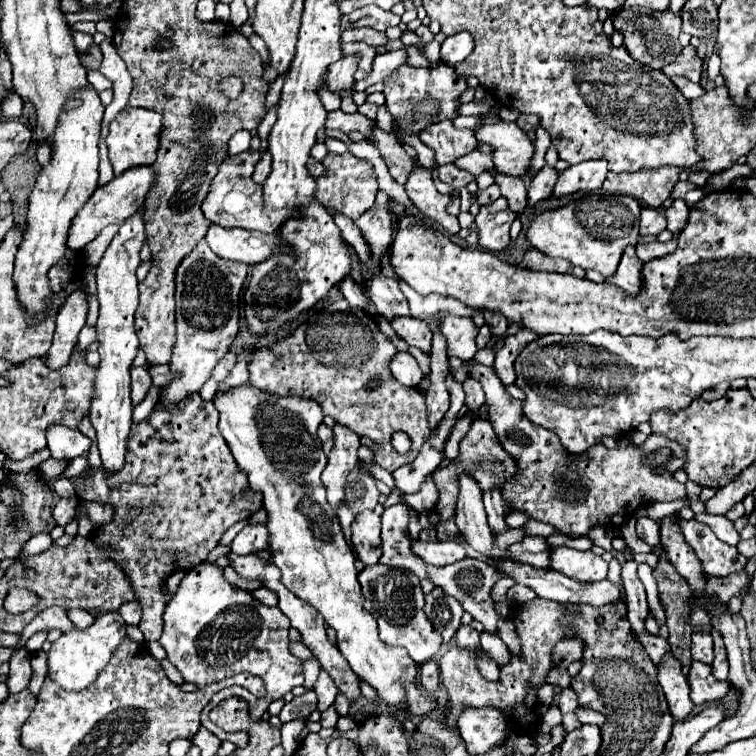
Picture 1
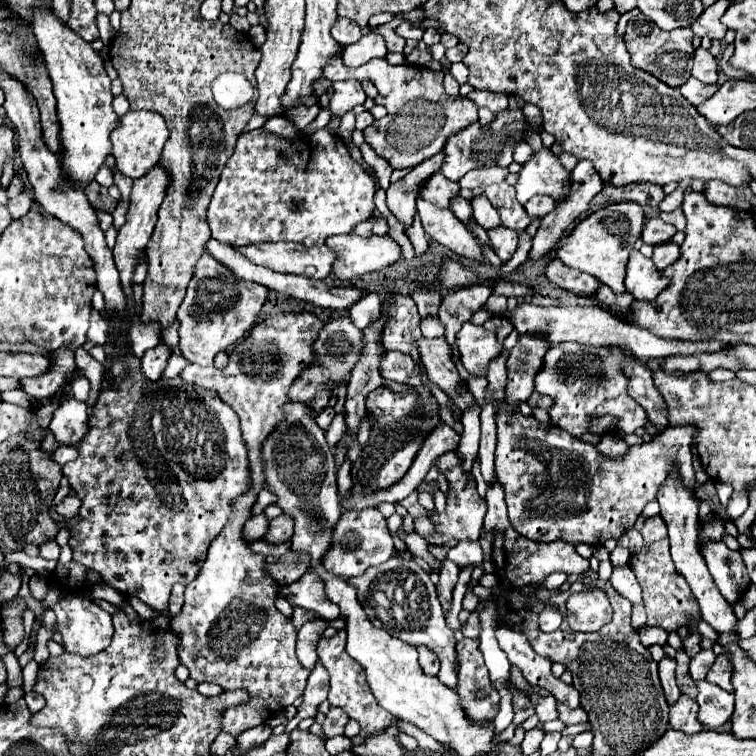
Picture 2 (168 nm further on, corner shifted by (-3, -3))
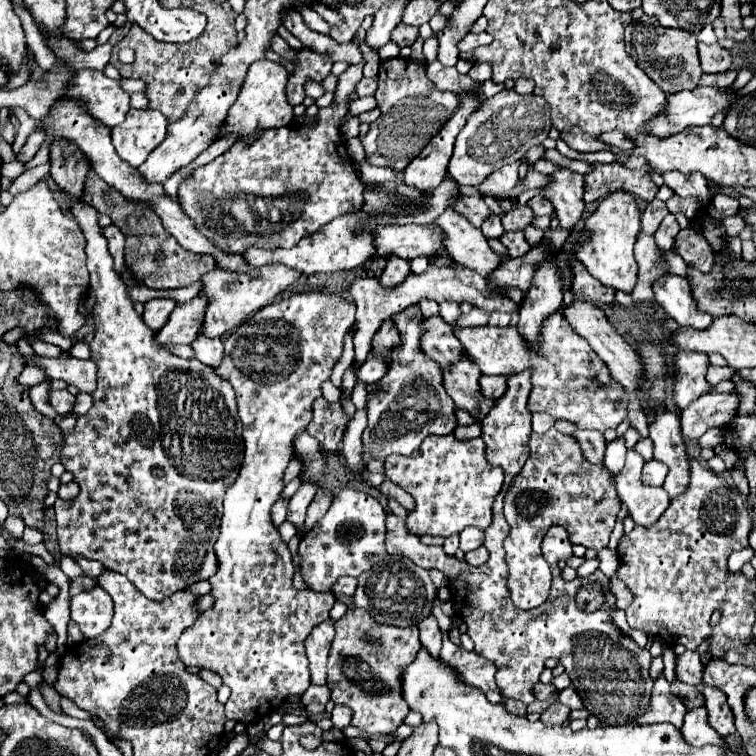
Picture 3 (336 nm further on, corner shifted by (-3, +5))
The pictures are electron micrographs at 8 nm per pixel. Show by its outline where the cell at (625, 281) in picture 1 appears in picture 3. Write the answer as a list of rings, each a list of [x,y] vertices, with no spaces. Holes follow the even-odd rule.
[[[672,272],[662,276],[662,280],[654,282],[654,296],[656,302],[666,310],[666,314],[674,318],[680,326],[706,328],[712,322],[708,314],[696,310],[694,298],[690,294],[690,284],[684,276]]]

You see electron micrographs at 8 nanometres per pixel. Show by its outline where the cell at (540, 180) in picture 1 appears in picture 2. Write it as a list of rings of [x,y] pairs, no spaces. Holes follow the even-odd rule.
[[[534,196],[524,208],[530,218],[544,218],[554,210],[554,200],[550,200],[550,196]]]

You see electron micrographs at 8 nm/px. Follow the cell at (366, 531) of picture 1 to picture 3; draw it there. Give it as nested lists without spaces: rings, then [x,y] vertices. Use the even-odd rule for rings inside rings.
[[[344,488],[334,500],[330,510],[316,522],[298,546],[302,558],[302,578],[308,588],[328,592],[338,576],[360,576],[366,568],[386,558],[384,534],[386,512],[382,504],[366,492]]]

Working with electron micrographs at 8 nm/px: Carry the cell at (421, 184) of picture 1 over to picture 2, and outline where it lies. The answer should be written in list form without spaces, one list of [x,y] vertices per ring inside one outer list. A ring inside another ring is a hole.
[[[418,200],[418,216],[426,234],[446,246],[450,252],[464,256],[468,260],[488,264],[488,258],[482,254],[480,242],[466,230],[466,226],[454,216],[448,208],[438,208],[426,200]]]

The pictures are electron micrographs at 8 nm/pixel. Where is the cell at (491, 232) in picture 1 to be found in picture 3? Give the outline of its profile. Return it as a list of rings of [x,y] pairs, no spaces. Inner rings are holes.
[[[504,232],[500,236],[500,242],[508,248],[508,254],[510,258],[516,258],[516,256],[522,256],[530,250],[526,238],[524,238],[524,232]]]

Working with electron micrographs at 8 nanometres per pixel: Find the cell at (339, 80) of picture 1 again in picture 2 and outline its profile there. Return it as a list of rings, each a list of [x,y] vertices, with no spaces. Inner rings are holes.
[[[370,32],[368,36],[362,36],[358,42],[346,46],[342,50],[342,60],[346,66],[356,68],[366,64],[372,58],[386,58],[386,54],[388,54],[388,48],[384,38],[376,32]]]

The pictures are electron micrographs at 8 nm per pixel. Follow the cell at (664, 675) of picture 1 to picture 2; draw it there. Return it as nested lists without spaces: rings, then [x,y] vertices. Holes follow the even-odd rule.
[[[680,696],[680,700],[670,706],[670,726],[684,734],[698,734],[704,730],[704,726],[698,722],[696,714],[698,714],[696,700]]]

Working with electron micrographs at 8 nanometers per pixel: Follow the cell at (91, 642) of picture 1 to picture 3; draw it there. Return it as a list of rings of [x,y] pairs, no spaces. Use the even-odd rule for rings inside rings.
[[[100,588],[80,592],[70,600],[70,618],[76,622],[84,638],[98,638],[112,622],[112,598]]]

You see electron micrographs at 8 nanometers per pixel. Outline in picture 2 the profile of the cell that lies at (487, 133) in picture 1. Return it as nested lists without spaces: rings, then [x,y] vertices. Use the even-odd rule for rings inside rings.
[[[548,148],[536,152],[534,158],[524,164],[516,184],[516,198],[522,206],[536,194],[546,194],[554,198],[554,202],[570,194],[570,172],[562,168],[560,160]]]

